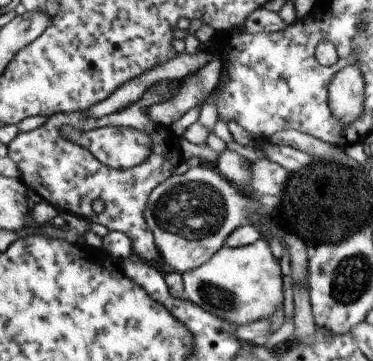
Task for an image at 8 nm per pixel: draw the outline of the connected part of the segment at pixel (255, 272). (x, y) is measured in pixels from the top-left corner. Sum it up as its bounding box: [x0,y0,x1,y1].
[183,236,285,326]

